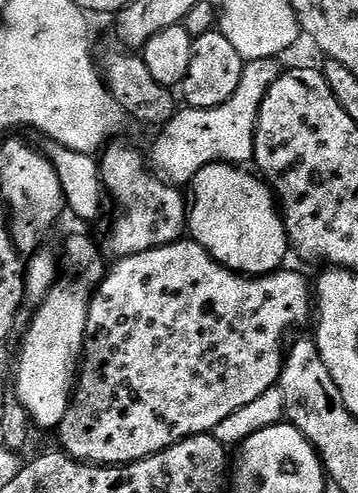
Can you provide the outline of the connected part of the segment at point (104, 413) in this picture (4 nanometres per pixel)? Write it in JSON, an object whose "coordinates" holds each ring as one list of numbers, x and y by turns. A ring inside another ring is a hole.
{"coordinates":[[182,240,179,242,172,242,166,246,159,248,151,248,147,252,139,252,138,254,129,254,125,258,114,261,111,269,102,278,100,286,96,287,95,293,89,303,89,319,87,320,87,328,85,329,85,349,79,367,79,377,75,383,73,397,69,403,69,410,63,416,59,433,61,433,60,449,68,454,70,458,74,458,77,462,92,462,94,466,120,466,126,462,138,462,152,454,163,452,167,448,171,448,175,444,179,444,185,438,191,437,192,434,208,434,213,431,219,424,223,424,223,420,227,420,227,416,231,416,235,412,239,412,239,408,243,408,247,404,251,404,251,400,259,400,259,396,263,396,263,392,274,389,280,383,281,369,285,367,285,356,287,353,287,341,285,337,288,336,289,330,293,330,296,326,310,325,311,319,315,314,315,290,301,274,296,274,290,268,282,268,272,274,262,274,260,276,246,276,244,274,236,273,228,270,226,266,221,266,214,258,205,251,198,242,192,240]]}

